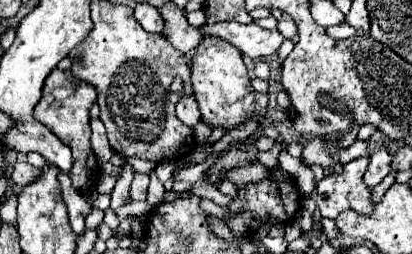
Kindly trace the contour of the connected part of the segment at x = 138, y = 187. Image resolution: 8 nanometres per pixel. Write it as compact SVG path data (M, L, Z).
M135 173L135 179L131 183L131 199L133 201L145 201L147 187L149 187L149 175Z

